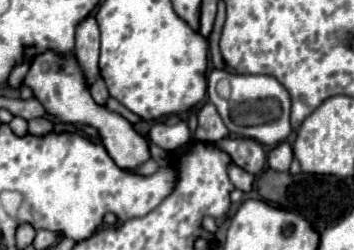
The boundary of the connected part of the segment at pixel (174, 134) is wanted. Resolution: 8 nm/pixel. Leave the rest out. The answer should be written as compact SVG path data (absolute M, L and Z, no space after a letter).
M185 121L177 125L155 123L149 131L150 142L166 151L174 151L189 141L189 127Z

